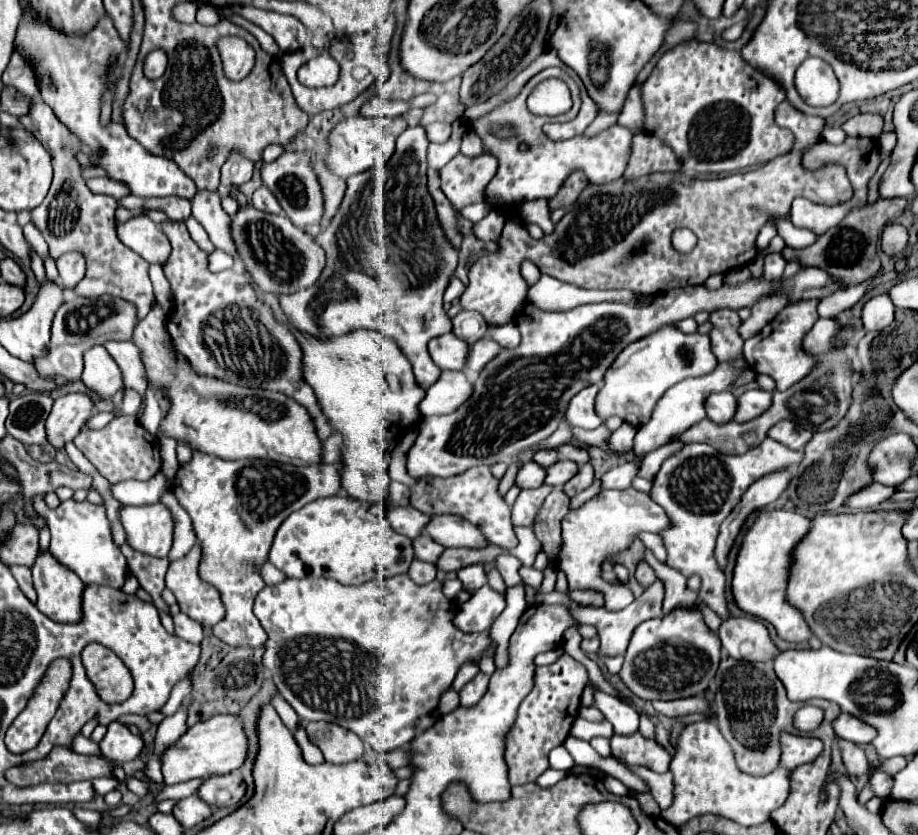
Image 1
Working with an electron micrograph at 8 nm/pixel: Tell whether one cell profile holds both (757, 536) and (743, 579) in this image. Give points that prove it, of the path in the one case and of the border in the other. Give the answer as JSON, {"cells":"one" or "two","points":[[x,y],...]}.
{"cells":"one","points":[[754,558]]}

